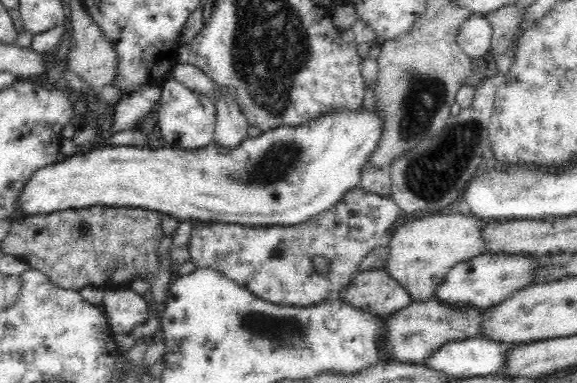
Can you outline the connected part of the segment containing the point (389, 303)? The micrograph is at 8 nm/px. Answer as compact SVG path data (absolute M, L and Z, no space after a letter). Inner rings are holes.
M384 269L354 275L351 286L336 296L347 299L347 303L355 307L369 309L383 318L413 302L409 291L397 280L390 278Z

